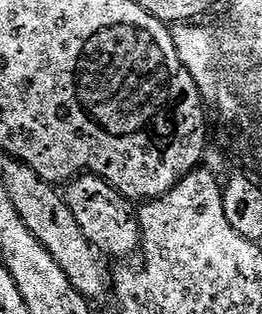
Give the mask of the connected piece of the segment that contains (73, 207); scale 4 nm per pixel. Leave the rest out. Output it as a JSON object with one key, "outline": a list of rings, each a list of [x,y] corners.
{"outline":[[[80,174],[68,181],[61,199],[68,215],[76,223],[78,235],[91,244],[96,253],[107,256],[127,256],[137,244],[137,224],[133,212],[126,208],[125,197],[100,176]]]}

